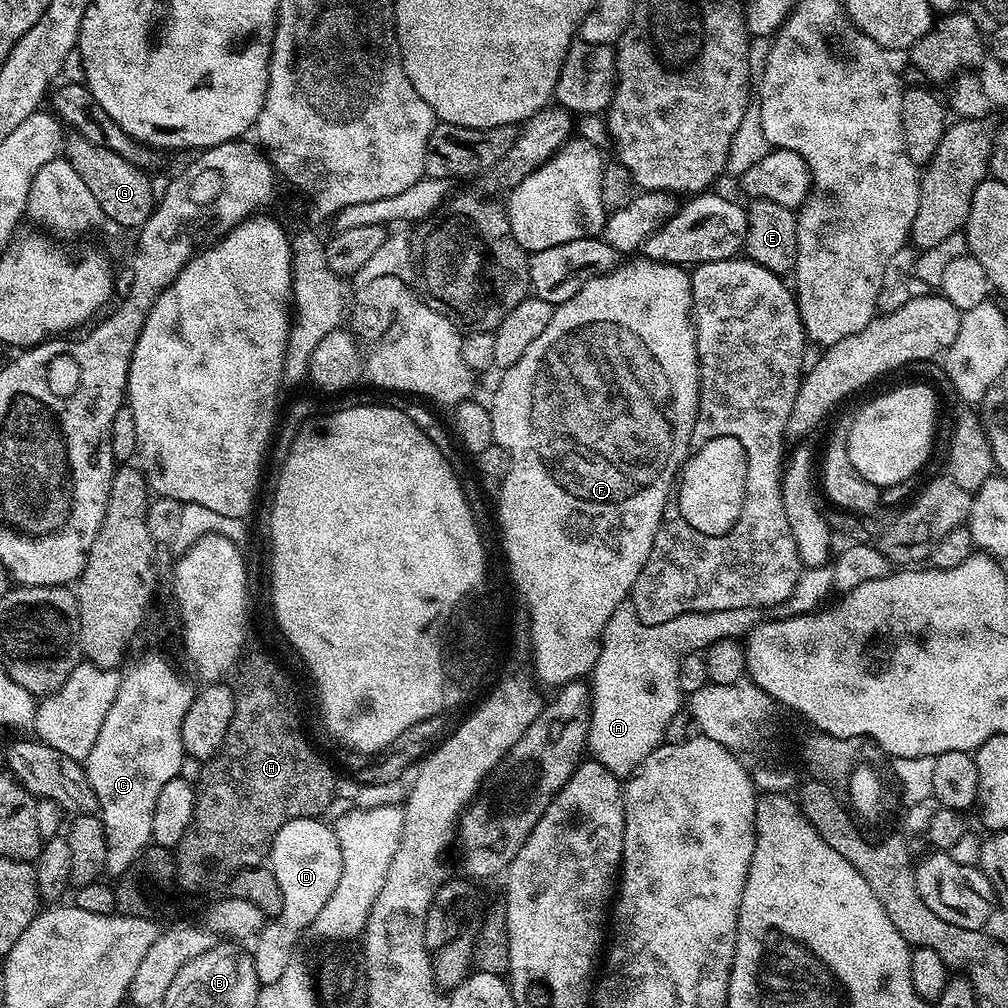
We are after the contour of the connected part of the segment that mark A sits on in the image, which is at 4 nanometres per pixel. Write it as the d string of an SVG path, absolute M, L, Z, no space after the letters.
M630 602L622 603L618 606L618 610L614 610L614 614L610 618L610 622L606 622L606 630L604 631L604 642L600 646L598 654L598 662L593 666L590 673L590 687L592 689L592 717L590 718L590 730L588 731L587 751L590 753L591 759L597 760L602 766L606 766L606 770L610 770L617 778L627 778L639 766L648 755L653 752L660 744L665 743L668 727L672 724L672 719L680 712L680 699L682 693L680 691L680 683L678 682L678 674L680 673L680 663L684 661L684 657L691 652L700 652L706 650L714 642L719 640L730 640L733 638L747 637L748 633L761 623L762 612L759 608L739 608L738 610L714 610L713 612L691 612L690 614L678 614L678 618L670 618L670 622L662 622L661 624L643 624L638 618L638 614L634 610L634 606Z

